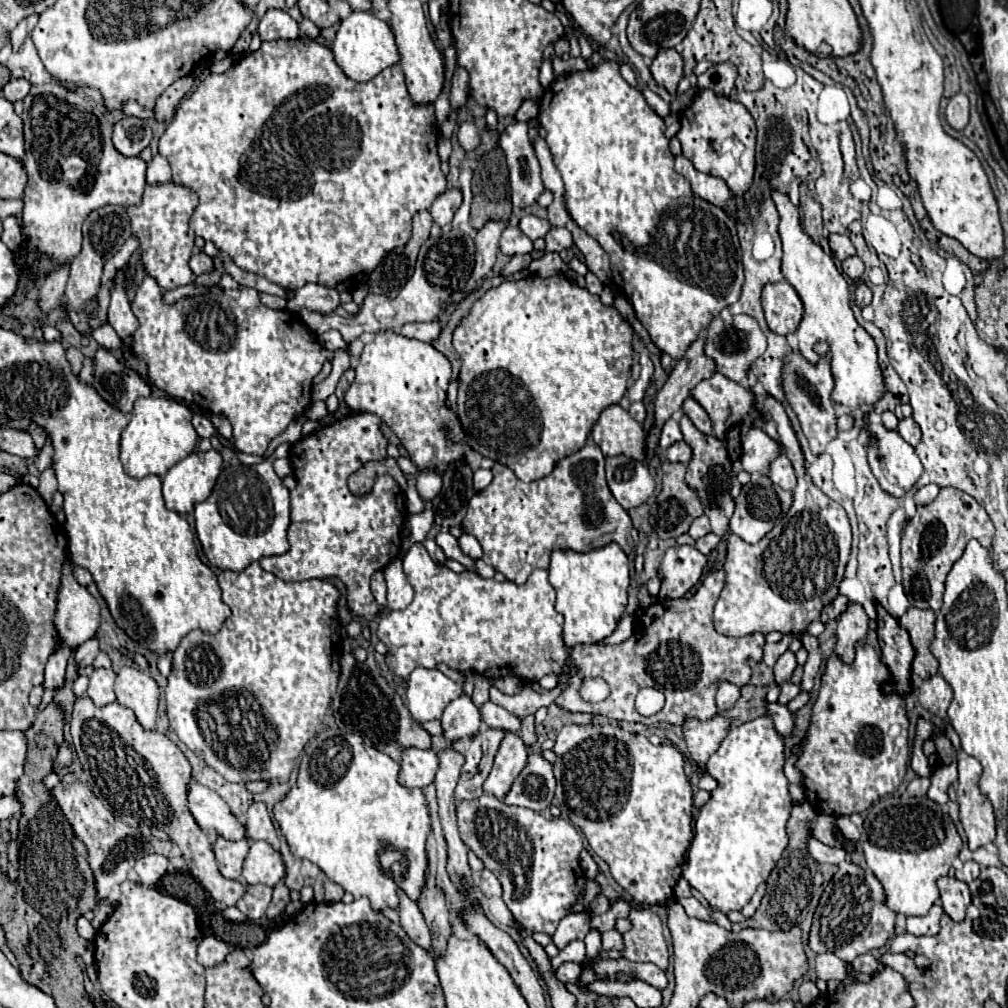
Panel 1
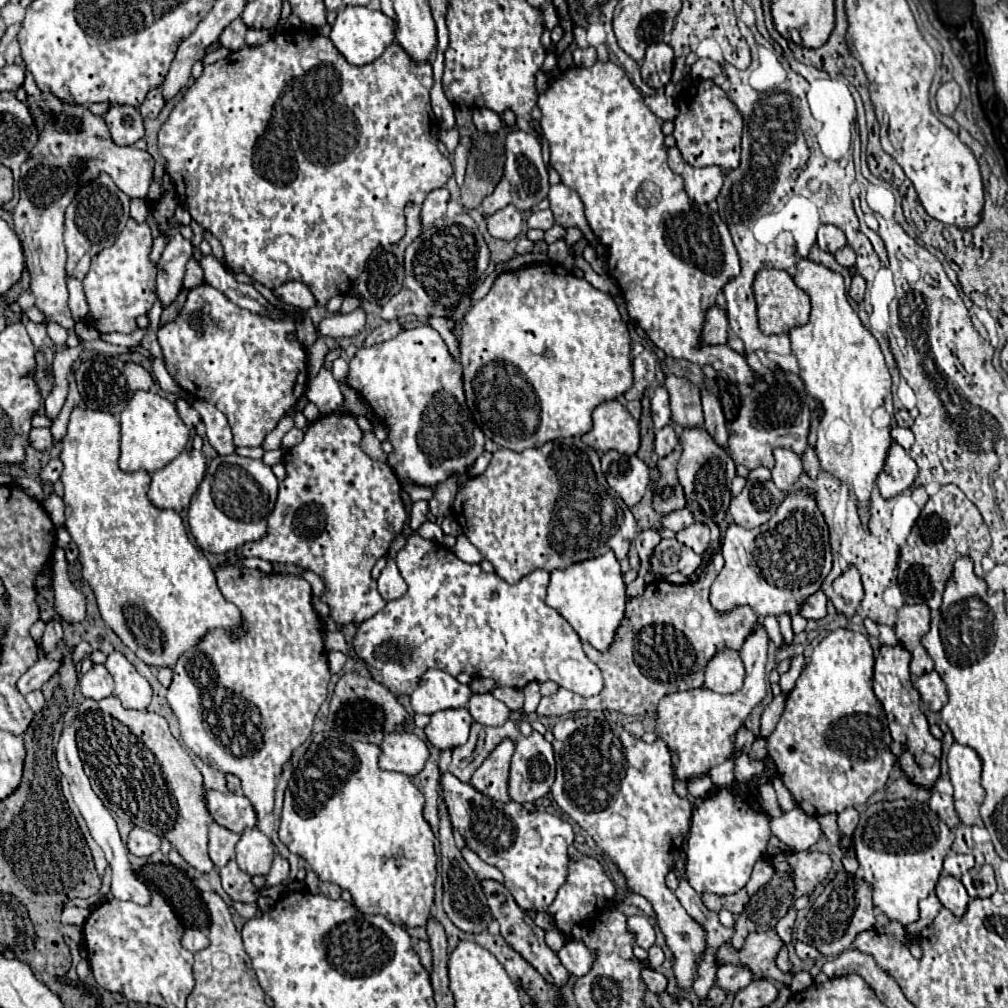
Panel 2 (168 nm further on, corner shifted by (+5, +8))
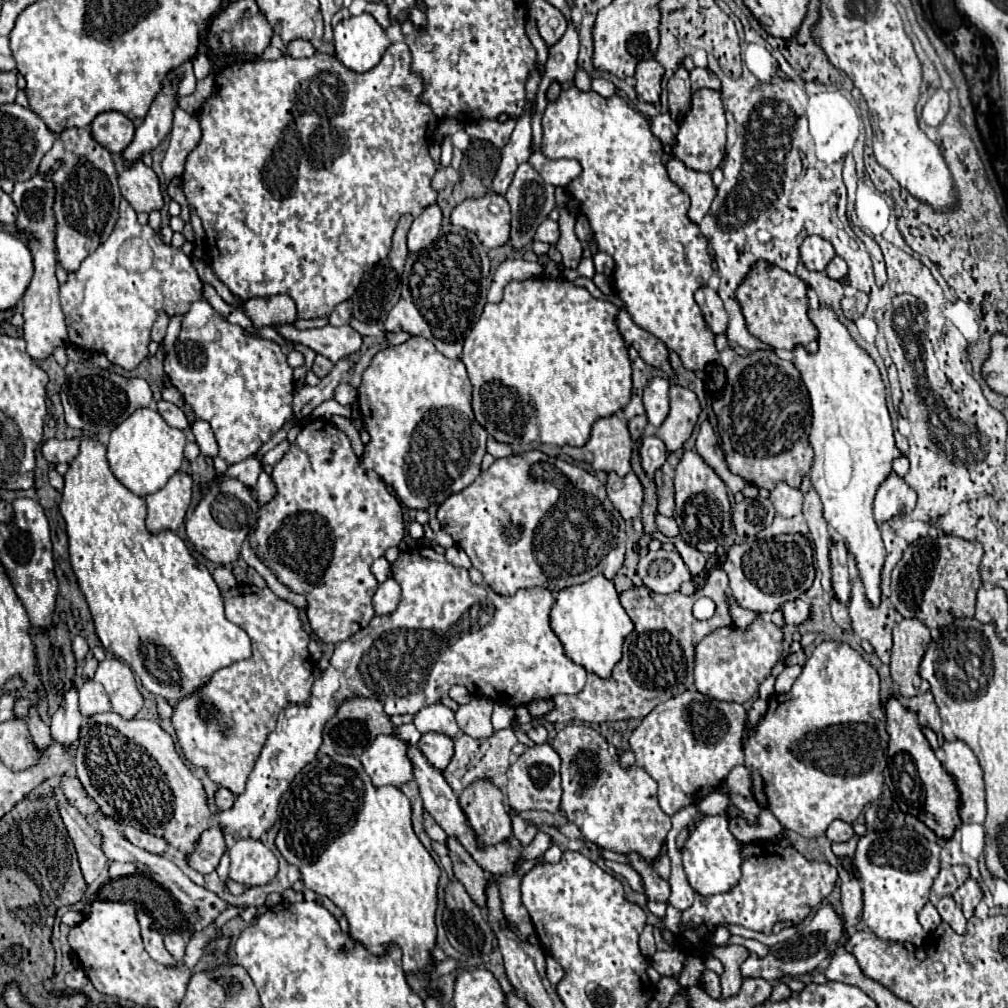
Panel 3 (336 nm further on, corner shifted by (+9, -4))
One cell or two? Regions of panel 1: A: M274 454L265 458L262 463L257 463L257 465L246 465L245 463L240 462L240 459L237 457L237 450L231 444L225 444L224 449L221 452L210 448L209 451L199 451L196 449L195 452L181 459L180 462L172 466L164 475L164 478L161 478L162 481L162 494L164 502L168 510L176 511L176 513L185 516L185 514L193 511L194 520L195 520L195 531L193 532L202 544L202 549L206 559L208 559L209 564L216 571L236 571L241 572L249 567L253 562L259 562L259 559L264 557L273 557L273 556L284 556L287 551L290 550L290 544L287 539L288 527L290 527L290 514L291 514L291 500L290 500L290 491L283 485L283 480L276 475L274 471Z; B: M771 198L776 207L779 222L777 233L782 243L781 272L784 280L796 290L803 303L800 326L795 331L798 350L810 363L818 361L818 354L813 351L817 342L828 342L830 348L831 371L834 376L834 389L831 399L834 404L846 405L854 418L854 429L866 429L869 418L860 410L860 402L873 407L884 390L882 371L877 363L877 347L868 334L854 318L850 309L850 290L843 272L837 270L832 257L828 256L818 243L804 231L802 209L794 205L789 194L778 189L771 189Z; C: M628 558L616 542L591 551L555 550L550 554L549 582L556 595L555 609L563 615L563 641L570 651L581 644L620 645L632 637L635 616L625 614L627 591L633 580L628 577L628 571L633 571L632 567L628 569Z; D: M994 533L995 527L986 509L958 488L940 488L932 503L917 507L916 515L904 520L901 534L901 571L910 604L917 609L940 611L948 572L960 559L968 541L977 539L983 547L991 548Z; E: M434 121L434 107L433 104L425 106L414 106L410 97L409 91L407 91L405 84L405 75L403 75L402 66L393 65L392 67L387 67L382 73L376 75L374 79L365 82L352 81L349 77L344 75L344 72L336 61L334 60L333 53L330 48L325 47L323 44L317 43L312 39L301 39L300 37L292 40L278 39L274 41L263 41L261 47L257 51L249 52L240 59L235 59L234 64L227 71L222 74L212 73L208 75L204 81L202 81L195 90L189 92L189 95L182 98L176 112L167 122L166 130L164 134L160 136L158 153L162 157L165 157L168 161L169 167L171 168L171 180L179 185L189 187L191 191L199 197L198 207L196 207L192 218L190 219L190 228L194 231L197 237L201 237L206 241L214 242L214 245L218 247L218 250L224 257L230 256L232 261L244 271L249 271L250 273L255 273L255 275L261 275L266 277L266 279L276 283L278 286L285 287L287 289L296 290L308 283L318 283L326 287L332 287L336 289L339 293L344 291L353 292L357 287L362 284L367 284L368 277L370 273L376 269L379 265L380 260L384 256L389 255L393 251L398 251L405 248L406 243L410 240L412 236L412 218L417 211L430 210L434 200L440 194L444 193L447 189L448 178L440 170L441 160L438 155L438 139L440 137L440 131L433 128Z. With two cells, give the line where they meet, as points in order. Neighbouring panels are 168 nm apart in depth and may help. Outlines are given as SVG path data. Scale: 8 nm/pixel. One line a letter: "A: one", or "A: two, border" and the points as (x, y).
A: two, border (221, 452), (222, 469), (207, 497), (199, 502), (193, 510)
B: one
C: two, border (624, 613), (613, 630), (599, 643)
D: one
E: one

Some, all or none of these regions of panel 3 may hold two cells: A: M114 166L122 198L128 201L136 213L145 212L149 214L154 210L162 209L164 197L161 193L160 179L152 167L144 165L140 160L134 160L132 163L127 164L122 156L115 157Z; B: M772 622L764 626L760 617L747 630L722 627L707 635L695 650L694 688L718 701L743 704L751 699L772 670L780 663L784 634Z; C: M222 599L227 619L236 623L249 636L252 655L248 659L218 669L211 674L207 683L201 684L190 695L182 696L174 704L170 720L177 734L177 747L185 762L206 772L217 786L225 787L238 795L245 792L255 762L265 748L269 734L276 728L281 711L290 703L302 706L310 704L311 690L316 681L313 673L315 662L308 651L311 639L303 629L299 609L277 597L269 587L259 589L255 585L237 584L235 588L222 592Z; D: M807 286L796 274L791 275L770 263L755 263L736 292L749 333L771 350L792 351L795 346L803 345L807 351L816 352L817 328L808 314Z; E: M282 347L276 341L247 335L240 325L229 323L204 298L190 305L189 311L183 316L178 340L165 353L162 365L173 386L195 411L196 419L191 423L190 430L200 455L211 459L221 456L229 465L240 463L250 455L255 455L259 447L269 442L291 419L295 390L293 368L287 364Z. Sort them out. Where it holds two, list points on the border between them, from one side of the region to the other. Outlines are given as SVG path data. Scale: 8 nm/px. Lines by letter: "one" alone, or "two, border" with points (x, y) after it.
A: one
B: one
C: one
D: one
E: two, border (196, 418), (204, 419), (210, 426), (218, 444), (219, 455)

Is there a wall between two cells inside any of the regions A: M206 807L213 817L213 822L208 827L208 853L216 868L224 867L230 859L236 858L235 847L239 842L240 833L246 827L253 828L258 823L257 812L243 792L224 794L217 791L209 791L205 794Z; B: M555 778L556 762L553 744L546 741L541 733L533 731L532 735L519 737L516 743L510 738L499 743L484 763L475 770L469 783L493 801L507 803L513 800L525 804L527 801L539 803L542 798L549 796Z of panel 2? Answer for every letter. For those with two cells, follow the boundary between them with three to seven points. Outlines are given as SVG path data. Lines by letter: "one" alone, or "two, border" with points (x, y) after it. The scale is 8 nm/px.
A: two, border (214, 821), (227, 828), (239, 834)
B: two, border (515, 743), (514, 751), (510, 756), (507, 777), (507, 792), (510, 799)

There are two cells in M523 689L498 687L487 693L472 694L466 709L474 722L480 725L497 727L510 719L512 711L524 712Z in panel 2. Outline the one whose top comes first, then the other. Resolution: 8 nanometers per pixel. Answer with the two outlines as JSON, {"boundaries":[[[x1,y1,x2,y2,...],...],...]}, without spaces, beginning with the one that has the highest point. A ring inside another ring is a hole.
{"boundaries":[[[498,687,491,691,493,697,503,701,510,711,520,710,524,712,524,692,523,689,515,689,514,687]],[[492,693,472,694,466,709,473,717,474,722,480,725,497,727,504,725,510,719,509,707,499,699,493,697]]]}

